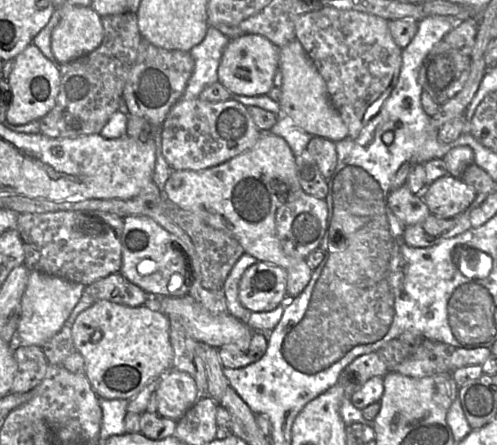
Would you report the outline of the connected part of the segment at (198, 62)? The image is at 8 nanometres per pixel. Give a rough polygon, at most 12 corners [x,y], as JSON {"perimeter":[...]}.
{"perimeter":[[208,27],[189,51],[195,66],[181,100],[198,98],[218,82],[229,41]]}

